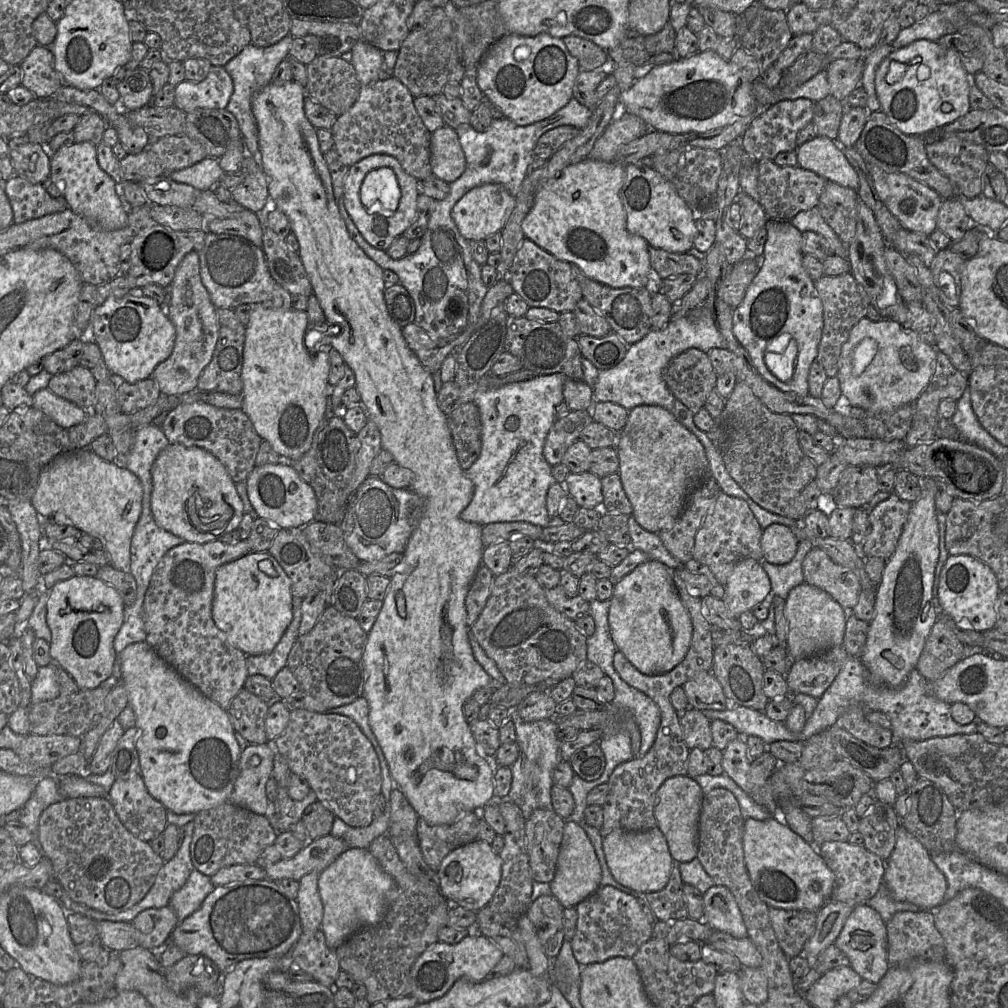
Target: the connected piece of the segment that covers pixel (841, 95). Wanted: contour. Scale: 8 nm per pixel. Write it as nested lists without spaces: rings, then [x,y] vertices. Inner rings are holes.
[[[838,59],[826,67],[830,95],[844,101],[846,97],[859,85],[861,85],[864,60]]]

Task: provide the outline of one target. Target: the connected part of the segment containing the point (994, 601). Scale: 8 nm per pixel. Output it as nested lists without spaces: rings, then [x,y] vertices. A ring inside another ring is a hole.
[[[949,555],[940,575],[939,610],[964,629],[986,632],[994,629],[1001,594],[998,579],[983,561],[971,555]]]

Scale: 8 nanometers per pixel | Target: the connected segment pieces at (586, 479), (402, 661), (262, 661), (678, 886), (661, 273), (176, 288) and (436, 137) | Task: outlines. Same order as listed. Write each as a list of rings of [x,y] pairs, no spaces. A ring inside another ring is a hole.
[[[591,472],[569,473],[564,481],[567,493],[579,507],[602,508],[603,494],[601,478]]]
[[[290,81],[282,85],[270,83],[258,92],[252,100],[252,112],[258,127],[261,168],[267,176],[268,193],[275,201],[277,208],[288,217],[291,232],[294,233],[298,240],[300,246],[298,254],[311,281],[313,294],[319,300],[327,322],[332,325],[329,345],[341,354],[346,365],[353,370],[356,377],[355,387],[361,396],[361,404],[367,412],[368,417],[377,425],[380,431],[382,448],[393,455],[395,463],[413,472],[413,483],[407,489],[411,489],[419,498],[419,506],[416,506],[412,510],[413,530],[403,553],[402,566],[390,578],[388,591],[382,600],[382,608],[372,629],[368,633],[363,651],[363,696],[369,706],[368,721],[388,764],[395,787],[405,795],[418,817],[431,826],[452,824],[466,812],[480,812],[495,799],[495,769],[492,760],[485,757],[481,752],[472,735],[470,725],[466,722],[463,714],[463,705],[472,697],[473,693],[480,688],[484,688],[488,684],[488,681],[495,681],[475,659],[468,639],[469,627],[466,624],[467,612],[465,599],[475,574],[480,565],[482,565],[482,555],[485,548],[482,541],[482,526],[477,523],[466,522],[460,518],[461,512],[469,505],[473,498],[474,484],[460,467],[448,426],[447,416],[441,411],[438,405],[438,397],[434,388],[432,373],[424,368],[418,357],[409,348],[402,334],[402,328],[389,315],[384,298],[384,290],[387,284],[383,279],[383,269],[358,246],[351,237],[340,215],[338,201],[333,193],[331,175],[325,162],[324,154],[320,150],[317,129],[310,123],[304,111],[305,98],[305,87],[295,81]]]
[[[293,597],[293,618],[275,648],[268,654],[247,656],[246,666],[249,675],[262,675],[270,681],[287,666],[288,655],[297,638],[302,618],[302,598]]]
[[[673,859],[669,881],[662,890],[644,893],[657,920],[680,920],[688,917],[683,894],[684,882],[679,869],[680,863]]]
[[[649,245],[652,270],[661,278],[671,278],[679,274],[703,274],[703,263],[689,253],[673,253]]]
[[[198,251],[187,253],[178,265],[170,285],[171,301],[167,316],[176,329],[172,354],[158,364],[152,378],[165,396],[180,396],[197,391],[198,379],[210,363],[218,340],[217,308],[212,303],[200,275]]]
[[[445,125],[432,132],[430,141],[432,174],[451,184],[465,171],[466,158],[456,131]]]

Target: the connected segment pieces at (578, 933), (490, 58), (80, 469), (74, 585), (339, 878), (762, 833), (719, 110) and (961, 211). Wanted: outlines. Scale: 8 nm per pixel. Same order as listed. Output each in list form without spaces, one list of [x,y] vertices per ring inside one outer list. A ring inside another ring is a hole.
[[[600,886],[575,908],[578,919],[571,945],[574,957],[581,966],[613,957],[632,958],[652,937],[653,924],[641,910],[638,899],[612,886]]]
[[[545,33],[534,37],[506,34],[487,50],[475,72],[484,97],[498,106],[506,118],[519,126],[527,126],[550,117],[570,101],[580,67],[562,39]]]
[[[85,448],[60,454],[42,469],[31,503],[40,515],[60,525],[73,525],[83,533],[98,538],[108,555],[109,564],[117,570],[130,573],[130,544],[142,513],[142,499],[142,485],[135,474]]]
[[[77,576],[57,582],[47,601],[46,622],[51,631],[50,656],[81,689],[94,689],[107,680],[115,662],[114,639],[124,619],[120,593],[91,576]]]
[[[349,848],[320,873],[318,888],[323,904],[321,930],[327,946],[337,950],[351,935],[362,928],[379,924],[387,909],[387,893],[394,887],[393,878],[378,864],[367,848]]]
[[[744,821],[744,858],[755,890],[769,907],[818,912],[829,900],[835,876],[820,853],[780,821]]]
[[[712,50],[699,51],[670,63],[652,66],[643,77],[620,94],[619,102],[624,105],[625,112],[641,118],[650,129],[673,134],[710,132],[751,115],[759,107],[752,92],[752,82],[730,60],[723,59]]]
[[[946,198],[943,200],[937,218],[937,227],[952,241],[962,239],[965,233],[974,226],[976,223],[968,216],[959,199]]]

